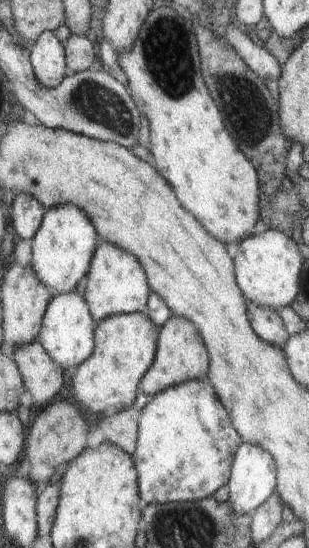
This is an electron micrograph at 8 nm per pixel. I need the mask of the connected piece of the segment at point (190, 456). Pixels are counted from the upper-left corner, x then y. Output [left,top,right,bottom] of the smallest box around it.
[131,379,241,506]

